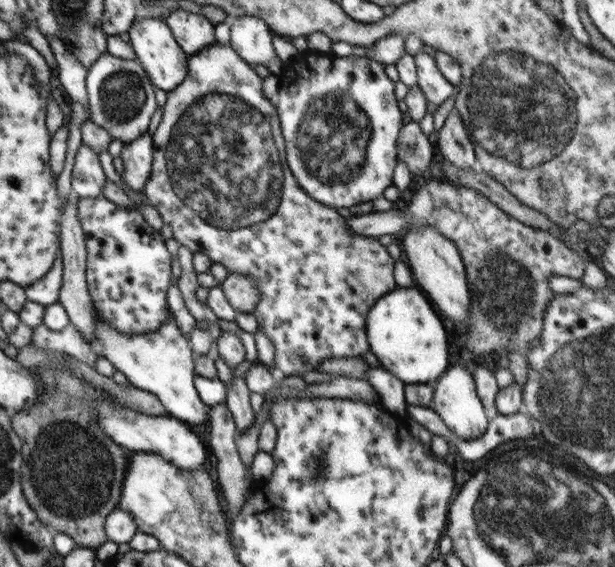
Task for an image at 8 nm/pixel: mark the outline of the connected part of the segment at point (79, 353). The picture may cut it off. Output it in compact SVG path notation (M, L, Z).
M71 322L63 330L58 331L51 330L41 323L34 327L30 343L41 350L54 350L70 354L73 358L94 369L95 362L99 358L96 346L92 345Z

